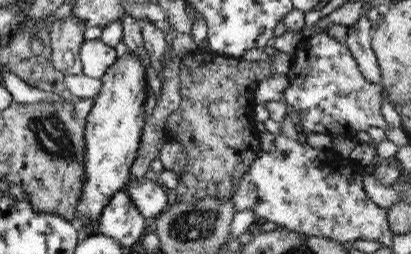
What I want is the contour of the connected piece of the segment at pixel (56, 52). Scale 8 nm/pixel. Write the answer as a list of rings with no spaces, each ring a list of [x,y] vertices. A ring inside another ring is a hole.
[[[69,16],[65,20],[56,20],[49,30],[52,53],[50,59],[56,70],[65,76],[83,73],[80,59],[80,48],[84,39],[85,21],[76,16]]]

